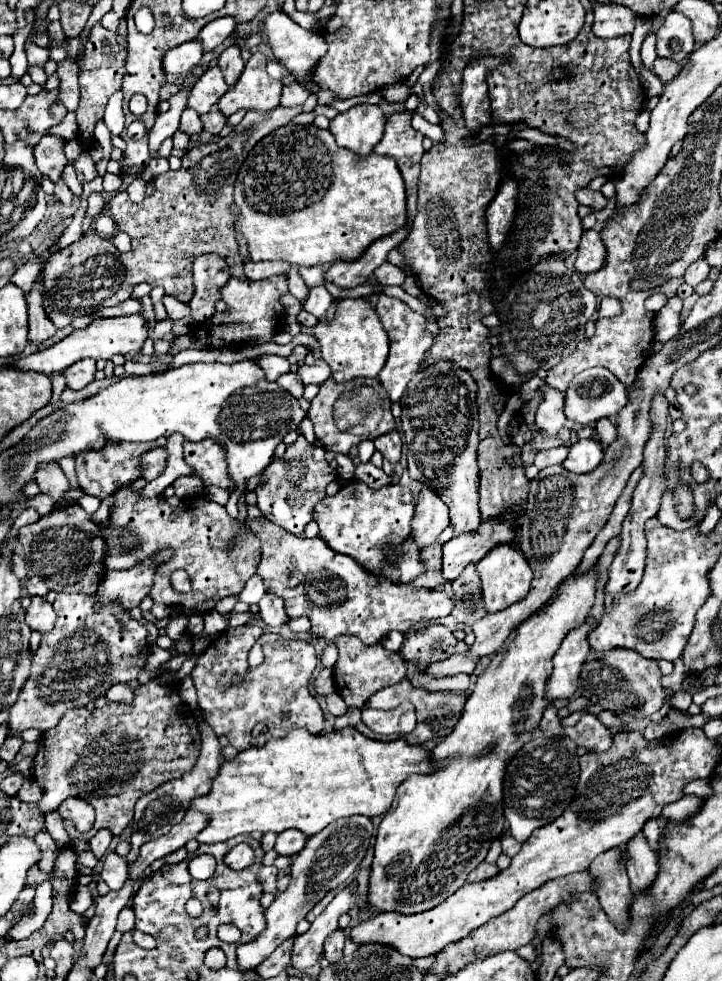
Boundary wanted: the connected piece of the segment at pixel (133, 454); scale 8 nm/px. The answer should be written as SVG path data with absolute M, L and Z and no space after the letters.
M160 438L158 442L150 442L150 446L134 446L130 442L122 442L122 446L104 446L102 450L86 450L82 454L76 454L76 476L80 488L84 488L86 494L98 496L98 498L108 498L122 486L130 486L134 480L140 478L138 462L142 462L142 454L146 450L164 446L166 438Z

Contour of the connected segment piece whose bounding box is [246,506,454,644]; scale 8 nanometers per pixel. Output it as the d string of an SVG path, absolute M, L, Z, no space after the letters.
M246 506L246 510L246 526L262 542L258 574L262 576L266 590L284 598L290 618L308 616L312 632L320 638L332 642L336 636L354 634L364 644L376 644L392 630L404 634L422 620L448 616L454 608L446 592L434 592L414 584L394 584L388 578L378 578L368 570L362 570L362 566L346 554L330 550L322 538L298 538L264 518L258 506Z

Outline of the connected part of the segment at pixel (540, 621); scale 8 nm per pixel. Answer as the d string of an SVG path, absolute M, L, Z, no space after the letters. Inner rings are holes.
M594 570L560 582L550 602L518 626L508 648L492 656L476 680L458 726L432 750L434 760L452 758L452 762L434 774L410 776L400 784L394 804L384 814L376 834L366 898L370 910L398 914L432 910L464 886L468 874L486 858L492 840L502 836L502 778L506 764L530 742L548 706L544 686L552 674L552 656L562 638L586 620L590 606L594 606L596 584L598 574ZM490 744L494 744L494 750L480 756ZM468 822L488 824L470 826Z

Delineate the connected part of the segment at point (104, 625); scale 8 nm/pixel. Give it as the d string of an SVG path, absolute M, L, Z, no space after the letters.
M64 594L54 600L58 620L52 632L42 634L40 648L32 656L30 678L26 680L18 702L10 708L10 734L28 728L46 732L58 724L70 708L80 708L104 696L110 686L136 680L144 668L150 646L146 642L144 622L134 620L122 606L96 608L96 594Z

